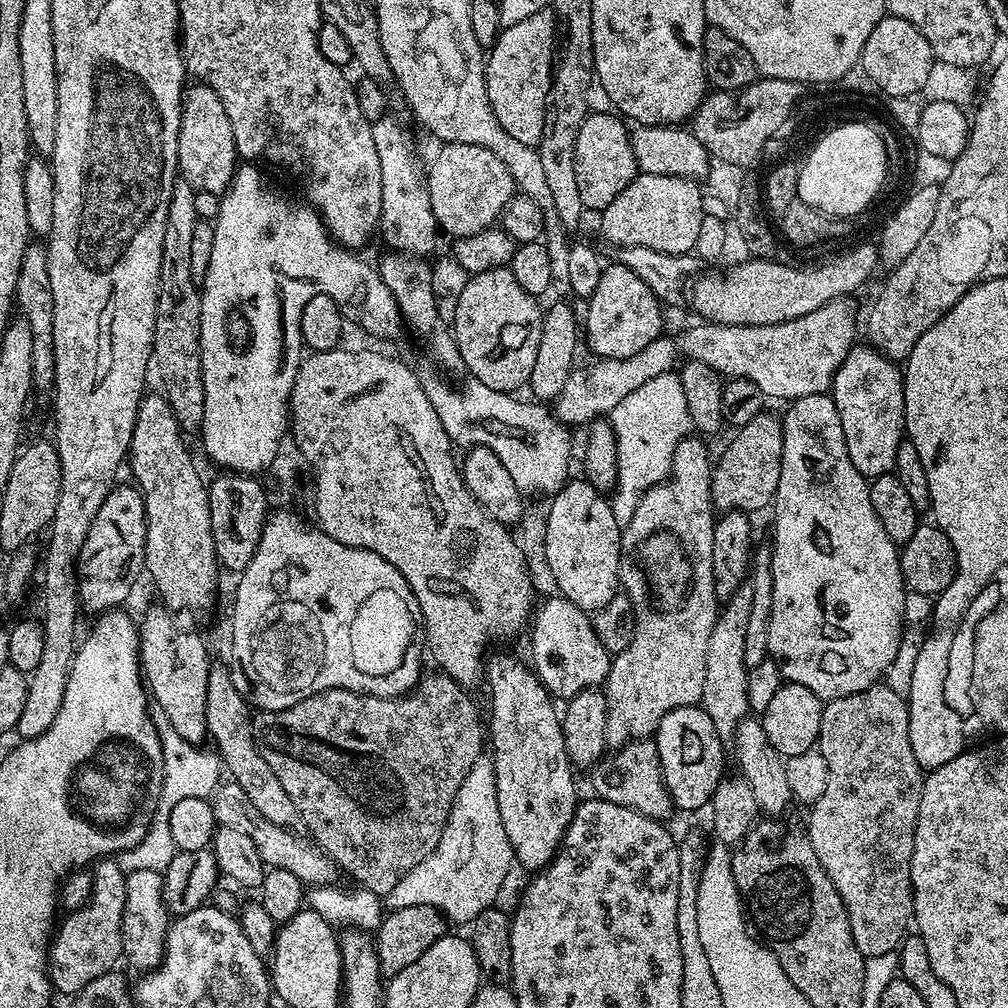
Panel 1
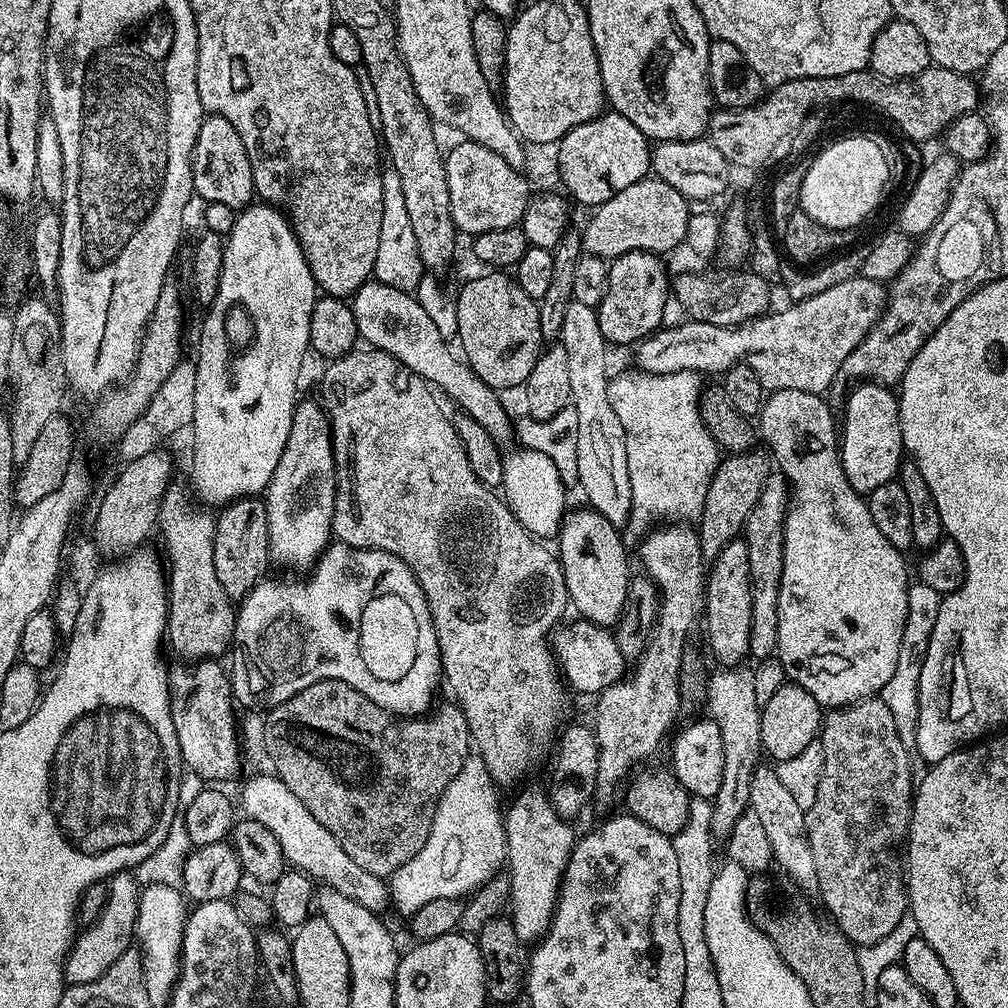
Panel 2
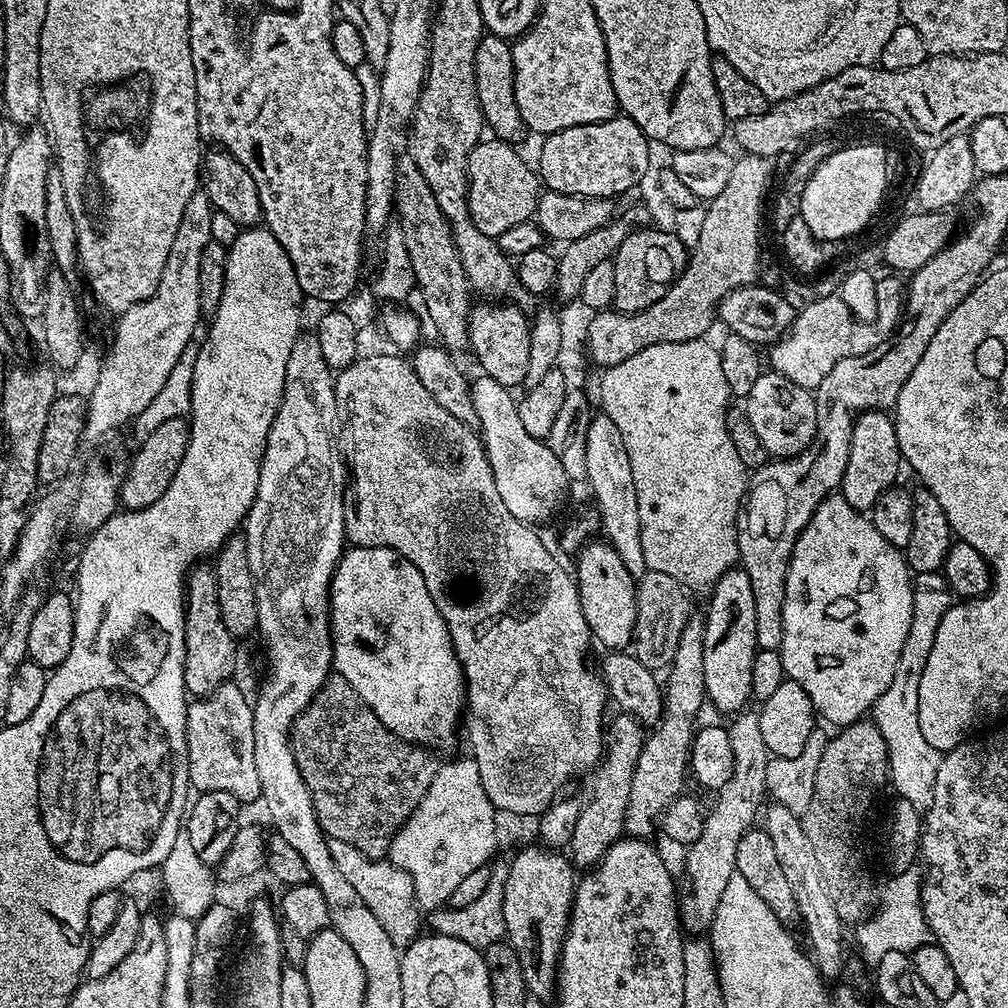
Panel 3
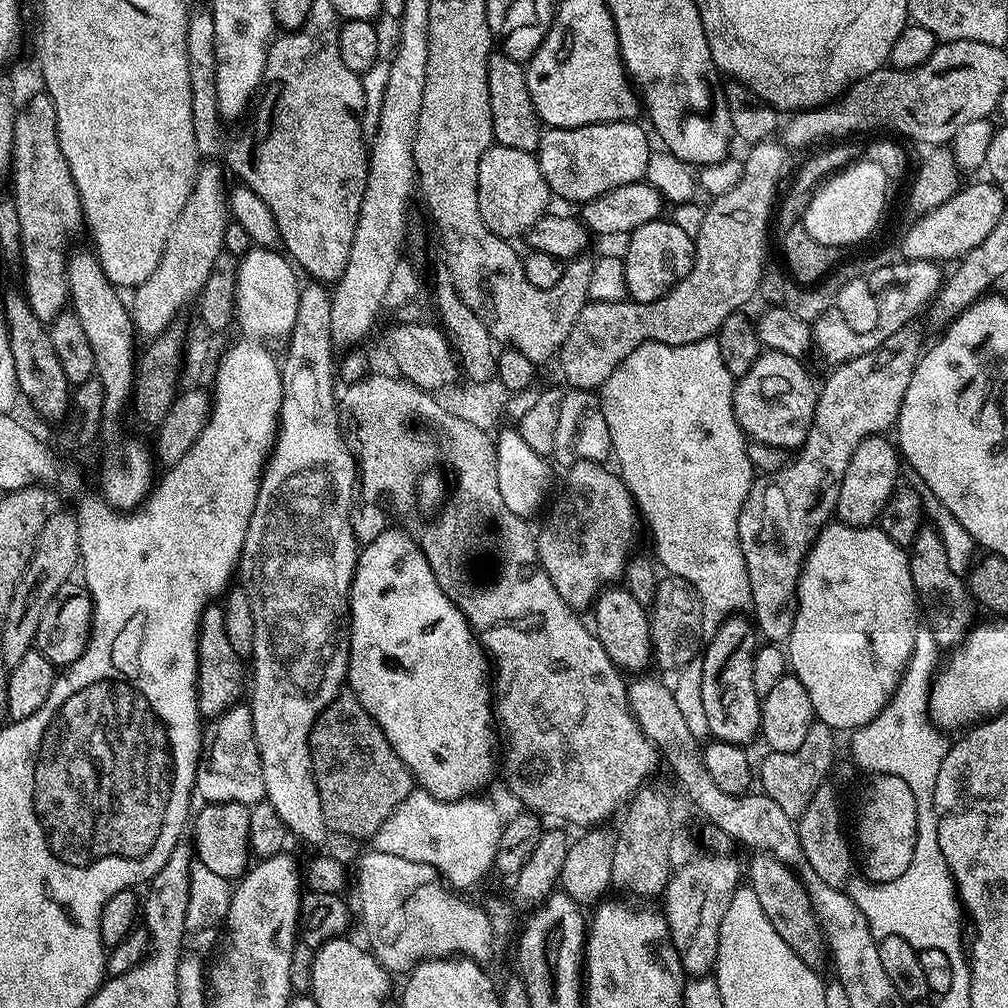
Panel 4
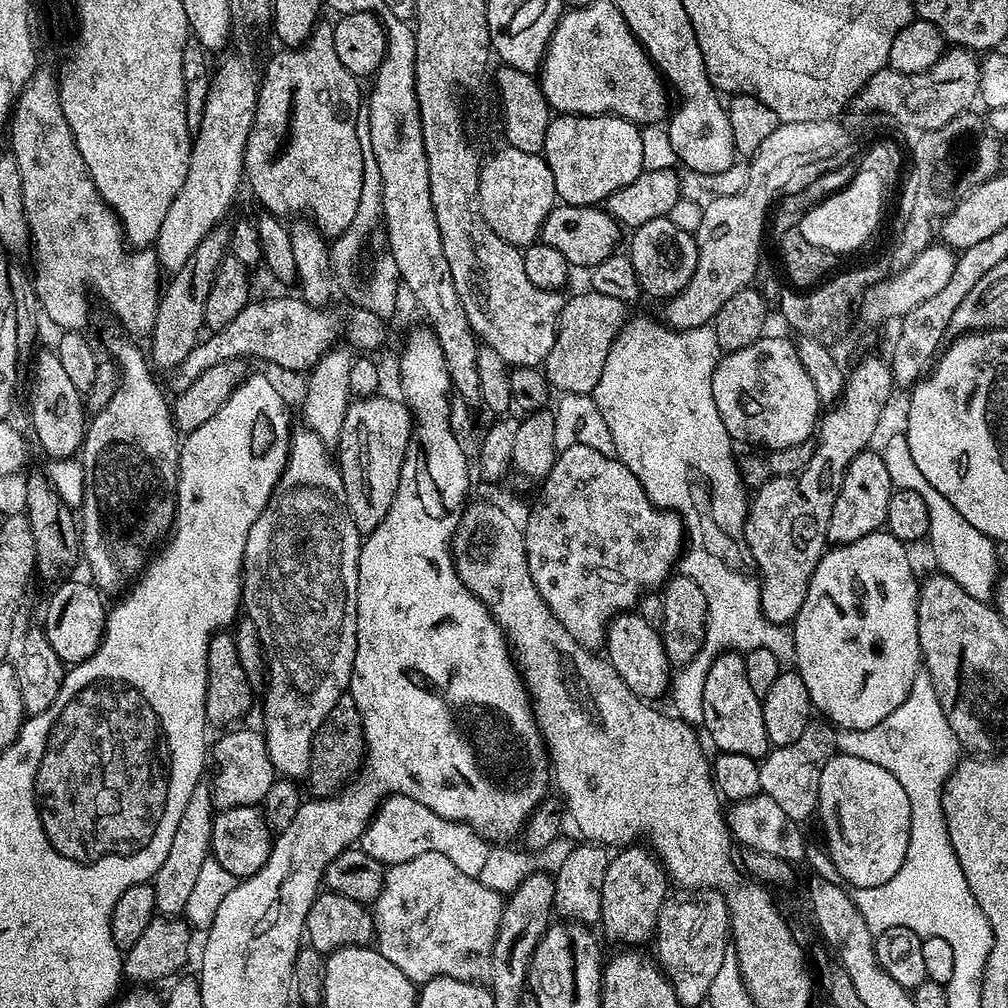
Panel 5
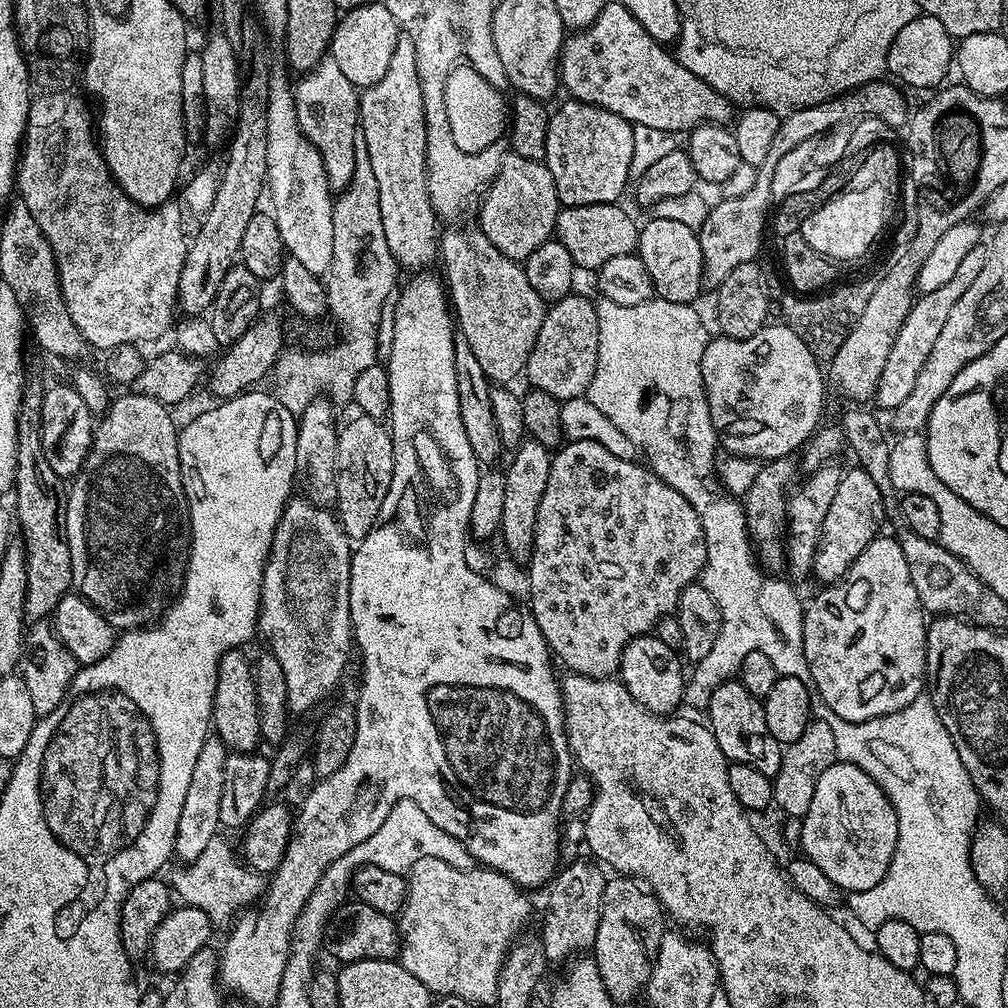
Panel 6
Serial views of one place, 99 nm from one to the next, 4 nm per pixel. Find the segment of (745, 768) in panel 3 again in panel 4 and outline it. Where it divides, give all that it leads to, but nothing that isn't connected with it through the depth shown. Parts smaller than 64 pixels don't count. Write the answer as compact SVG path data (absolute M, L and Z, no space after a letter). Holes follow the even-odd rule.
M700 855L704 856L682 865L681 868L679 865L662 893L662 911L668 920L672 941L685 973L692 978L711 973L715 969L718 930L722 926L722 917L730 907L732 896L742 884L742 864L740 866L735 860L735 855Z

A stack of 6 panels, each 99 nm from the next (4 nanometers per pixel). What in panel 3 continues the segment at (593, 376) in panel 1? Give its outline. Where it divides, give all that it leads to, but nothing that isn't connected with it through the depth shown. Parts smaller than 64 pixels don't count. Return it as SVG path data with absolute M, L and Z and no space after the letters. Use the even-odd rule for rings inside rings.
M830 295L815 301L812 305L797 311L792 327L771 345L771 371L781 372L790 382L798 382L798 386L815 390L822 378L842 362L842 358L854 358L874 350L880 343L881 333L876 333L877 325L860 321L851 313L846 302L839 295Z

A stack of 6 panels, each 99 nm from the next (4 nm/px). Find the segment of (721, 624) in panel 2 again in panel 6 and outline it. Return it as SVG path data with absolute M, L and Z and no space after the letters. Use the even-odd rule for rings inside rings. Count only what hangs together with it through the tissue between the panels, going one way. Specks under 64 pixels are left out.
M733 678L712 690L706 715L708 729L718 742L718 750L722 750L722 754L729 762L754 766L754 770L770 777L778 774L782 766L784 748L778 742L778 738L770 734L761 697L750 694L750 690L746 690L746 686L742 686L739 679Z

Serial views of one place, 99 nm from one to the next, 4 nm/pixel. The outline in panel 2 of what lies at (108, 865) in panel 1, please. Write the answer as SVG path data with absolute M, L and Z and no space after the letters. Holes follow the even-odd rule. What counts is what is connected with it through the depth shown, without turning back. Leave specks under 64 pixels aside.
M128 870L115 872L108 877L106 883L108 897L102 914L98 914L95 922L87 925L73 939L72 949L64 957L65 985L89 984L102 978L102 974L106 974L106 970L110 970L110 966L114 966L114 962L118 962L118 958L122 958L122 954L126 954L133 947L142 885Z

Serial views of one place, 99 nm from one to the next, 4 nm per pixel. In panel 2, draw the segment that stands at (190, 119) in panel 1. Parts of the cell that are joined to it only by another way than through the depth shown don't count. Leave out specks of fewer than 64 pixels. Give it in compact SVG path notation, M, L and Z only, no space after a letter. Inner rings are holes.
M205 115L200 124L198 136L192 150L190 162L192 175L192 191L204 202L222 202L237 210L243 210L253 203L256 196L254 174L250 170L250 158L246 154L246 146L242 146L242 138L238 138L238 130L226 122L226 118Z

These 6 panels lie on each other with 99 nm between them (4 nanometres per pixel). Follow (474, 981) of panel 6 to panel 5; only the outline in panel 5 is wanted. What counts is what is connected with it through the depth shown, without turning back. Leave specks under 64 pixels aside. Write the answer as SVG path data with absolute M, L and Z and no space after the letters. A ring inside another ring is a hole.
M441 852L418 854L418 858L410 858L401 864L391 865L384 873L382 894L377 898L374 905L374 919L376 922L375 947L383 956L390 958L390 962L394 962L394 966L398 966L398 970L402 970L402 974L406 974L406 978L410 978L412 983L417 986L424 985L427 980L432 980L436 976L449 976L455 980L470 980L473 982L487 981L490 974L490 958L494 950L494 938L498 934L504 901L505 897L503 895L487 889L477 877L462 874L462 870L458 870L458 866L454 866L454 862L450 862L450 858L446 854Z

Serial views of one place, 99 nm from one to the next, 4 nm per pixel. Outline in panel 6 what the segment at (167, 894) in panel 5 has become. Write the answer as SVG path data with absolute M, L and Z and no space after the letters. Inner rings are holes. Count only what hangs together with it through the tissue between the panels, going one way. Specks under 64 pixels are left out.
M210 734L202 742L198 762L190 777L190 787L182 801L182 814L178 814L176 841L172 847L175 859L180 862L191 862L202 854L206 842L214 838L222 828L218 818L218 806L222 806L222 786L226 782L226 758L230 755L228 747L220 741L219 736Z

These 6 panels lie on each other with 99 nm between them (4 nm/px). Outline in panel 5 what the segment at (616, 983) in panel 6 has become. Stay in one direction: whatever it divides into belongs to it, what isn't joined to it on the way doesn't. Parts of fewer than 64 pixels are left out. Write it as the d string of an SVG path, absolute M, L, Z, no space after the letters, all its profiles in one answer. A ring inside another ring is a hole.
M625 846L609 859L606 866L606 878L602 878L602 914L599 927L612 940L617 940L620 946L644 946L656 935L658 914L662 910L666 897L670 892L670 881L655 852L647 847Z

